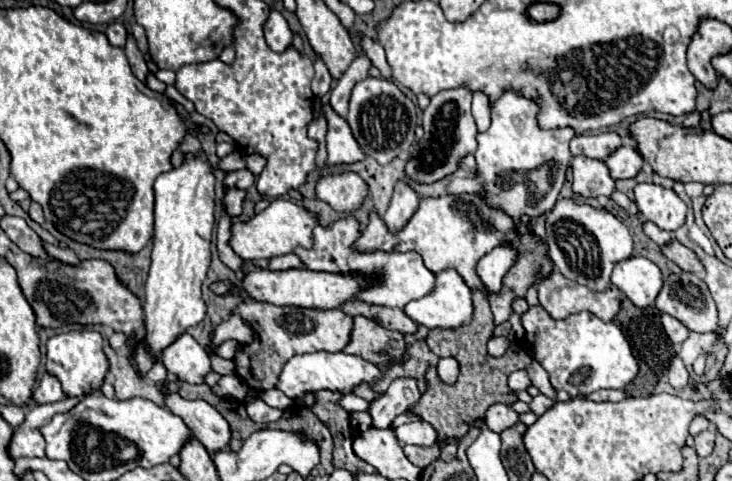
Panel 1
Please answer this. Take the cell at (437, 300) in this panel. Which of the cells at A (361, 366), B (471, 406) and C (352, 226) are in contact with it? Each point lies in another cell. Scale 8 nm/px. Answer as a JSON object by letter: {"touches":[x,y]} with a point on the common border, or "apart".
{"A":"apart","B":{"touches":[461,325]},"C":{"touches":[424,294]}}

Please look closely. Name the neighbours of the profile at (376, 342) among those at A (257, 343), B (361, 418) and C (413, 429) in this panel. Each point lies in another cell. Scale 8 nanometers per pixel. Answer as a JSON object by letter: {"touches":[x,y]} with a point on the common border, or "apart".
{"A":{"touches":[349,334]},"B":"apart","C":"apart"}

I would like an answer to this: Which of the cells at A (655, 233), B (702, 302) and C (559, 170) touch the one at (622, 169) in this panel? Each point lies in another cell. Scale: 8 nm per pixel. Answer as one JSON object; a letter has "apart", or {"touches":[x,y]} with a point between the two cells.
{"A":"apart","B":"apart","C":"apart"}

